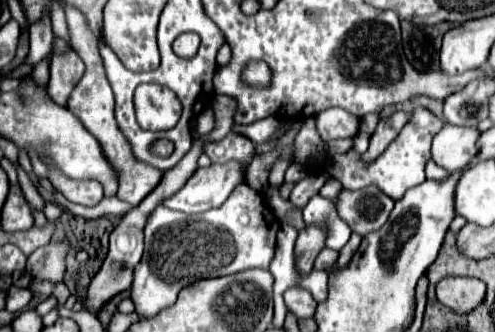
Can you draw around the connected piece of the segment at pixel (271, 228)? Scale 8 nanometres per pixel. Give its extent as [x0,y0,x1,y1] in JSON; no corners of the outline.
[132,182,280,316]

